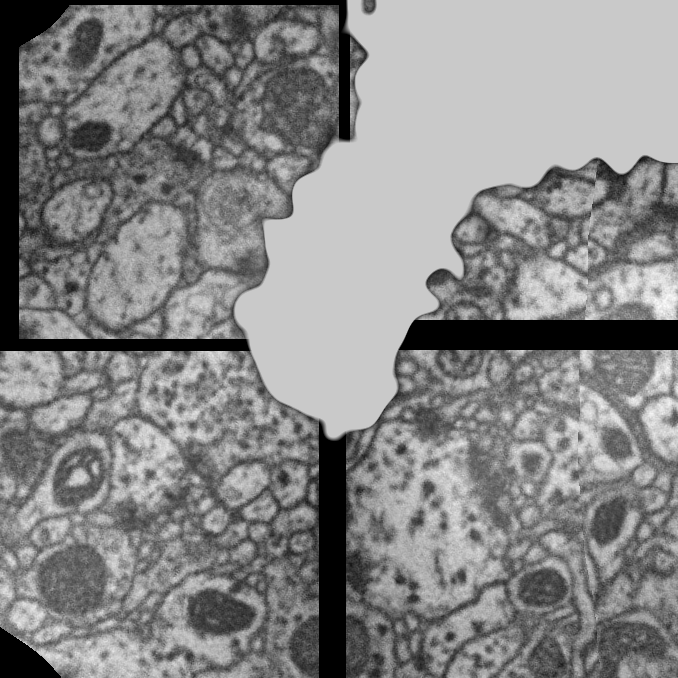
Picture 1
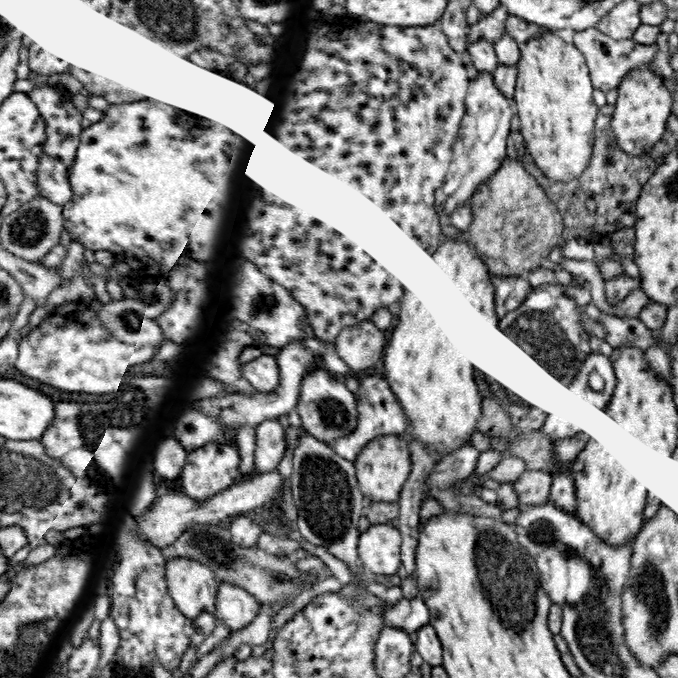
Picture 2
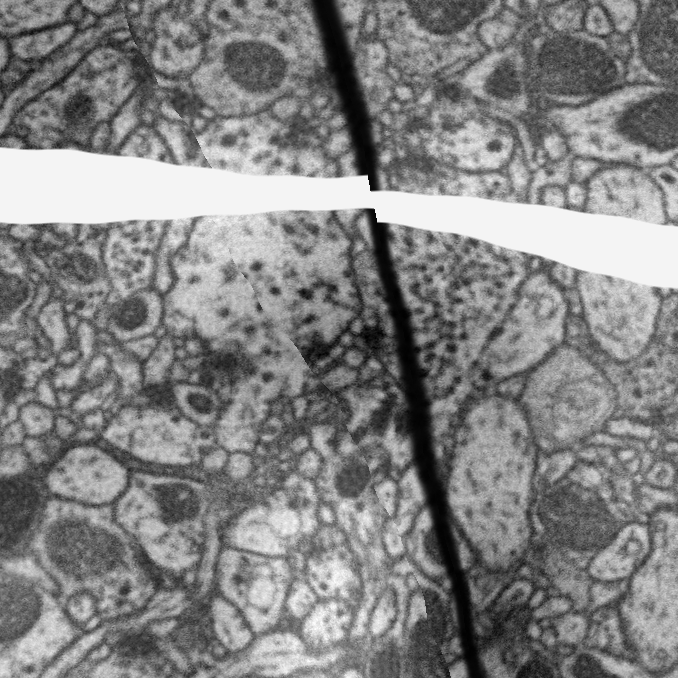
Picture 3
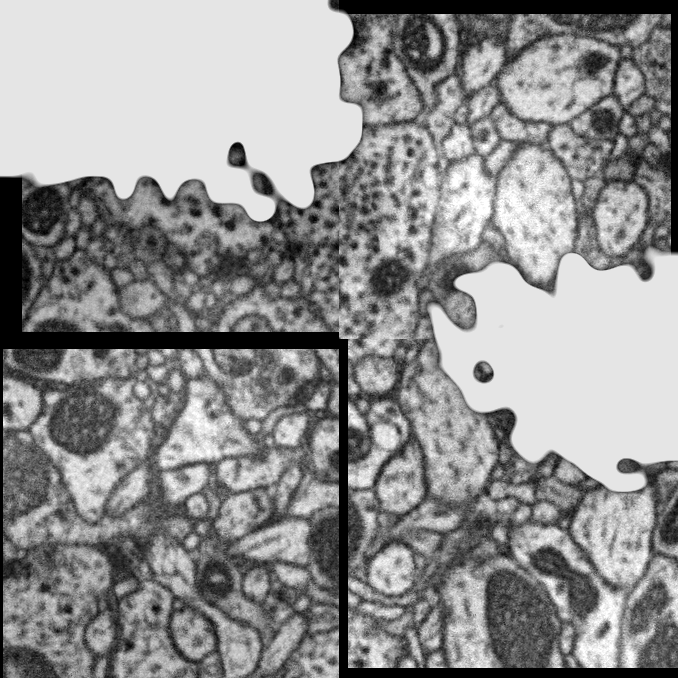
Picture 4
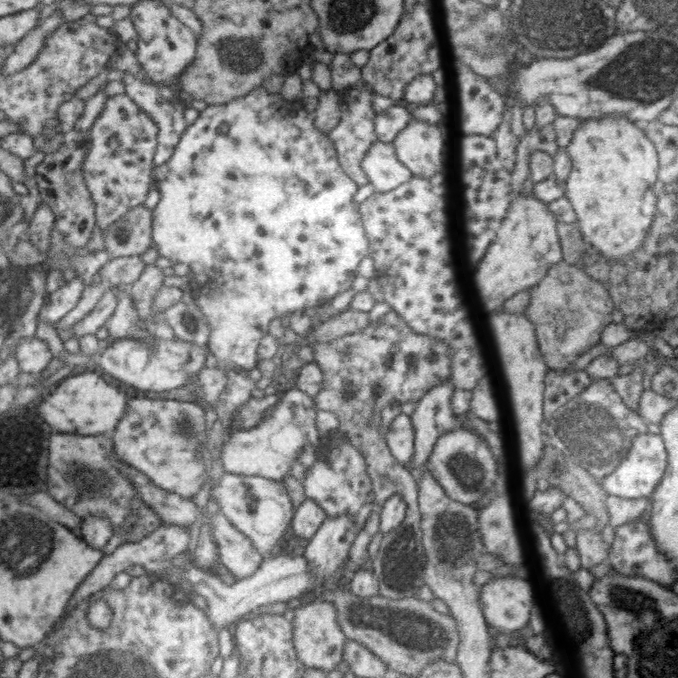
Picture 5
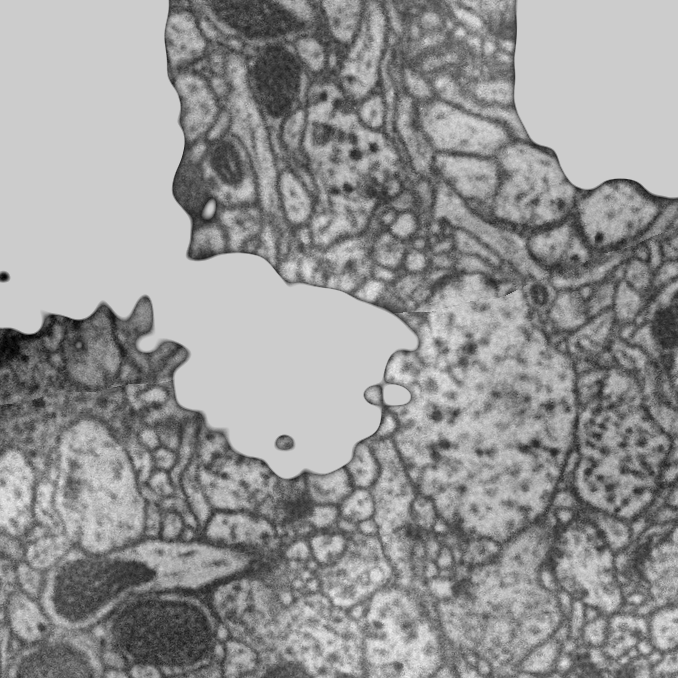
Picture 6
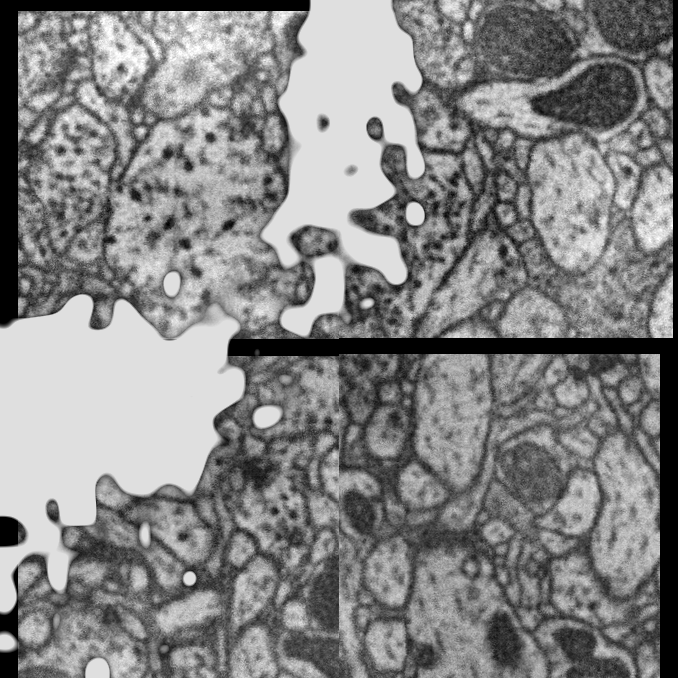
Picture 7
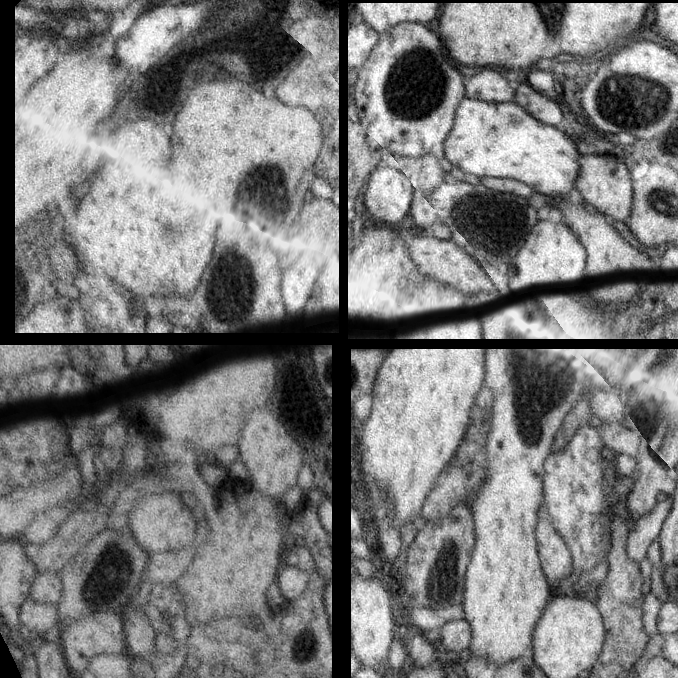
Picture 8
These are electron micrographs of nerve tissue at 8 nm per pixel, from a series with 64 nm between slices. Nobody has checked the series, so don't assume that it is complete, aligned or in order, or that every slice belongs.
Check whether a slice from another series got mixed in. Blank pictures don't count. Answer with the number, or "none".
8

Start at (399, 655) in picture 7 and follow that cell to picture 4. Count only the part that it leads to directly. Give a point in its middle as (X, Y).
(391, 571)

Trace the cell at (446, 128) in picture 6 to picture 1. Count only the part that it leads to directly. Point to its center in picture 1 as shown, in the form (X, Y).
(609, 224)

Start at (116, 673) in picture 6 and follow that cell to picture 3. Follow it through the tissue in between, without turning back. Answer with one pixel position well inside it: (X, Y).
(622, 10)

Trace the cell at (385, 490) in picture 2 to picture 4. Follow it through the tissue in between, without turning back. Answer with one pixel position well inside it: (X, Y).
(400, 485)

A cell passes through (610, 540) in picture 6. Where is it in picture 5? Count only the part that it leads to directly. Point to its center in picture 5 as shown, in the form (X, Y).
(162, 104)

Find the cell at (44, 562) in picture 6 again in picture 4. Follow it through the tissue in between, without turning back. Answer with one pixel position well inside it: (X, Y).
(601, 122)

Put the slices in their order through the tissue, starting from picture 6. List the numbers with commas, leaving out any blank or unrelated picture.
6, 7, 5, 3, 2, 1, 4

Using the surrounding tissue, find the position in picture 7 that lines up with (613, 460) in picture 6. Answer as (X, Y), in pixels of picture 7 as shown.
(79, 164)

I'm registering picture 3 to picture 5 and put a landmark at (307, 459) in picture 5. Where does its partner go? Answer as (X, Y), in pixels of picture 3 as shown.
(302, 543)

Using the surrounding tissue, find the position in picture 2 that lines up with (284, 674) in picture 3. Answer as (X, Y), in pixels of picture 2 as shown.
(172, 544)

